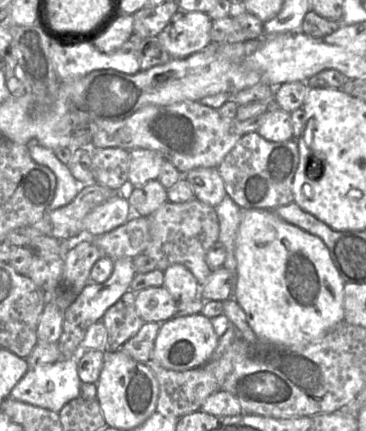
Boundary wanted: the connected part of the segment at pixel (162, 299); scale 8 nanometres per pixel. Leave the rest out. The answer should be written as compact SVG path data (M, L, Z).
M148 287L135 293L135 307L145 322L163 323L173 318L178 302L164 287Z

